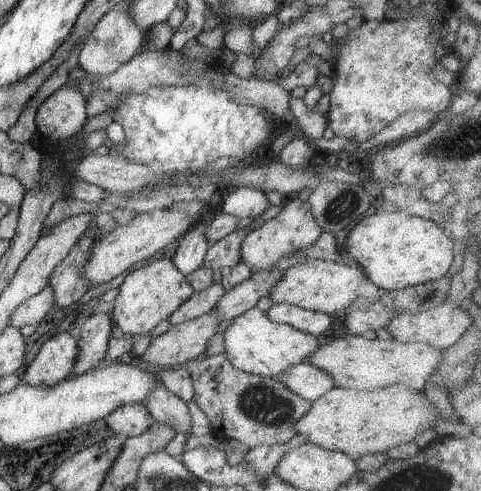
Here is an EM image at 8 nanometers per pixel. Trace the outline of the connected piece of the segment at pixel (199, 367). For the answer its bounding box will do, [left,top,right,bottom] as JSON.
[185,354,312,449]

